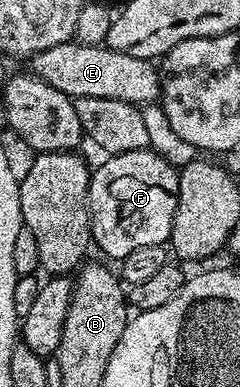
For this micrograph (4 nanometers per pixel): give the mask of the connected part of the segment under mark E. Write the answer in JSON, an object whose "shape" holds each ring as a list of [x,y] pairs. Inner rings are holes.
{"shape":[[[72,40],[31,55],[29,63],[30,73],[45,80],[45,84],[53,84],[57,92],[65,92],[72,100],[85,96],[105,96],[109,100],[125,100],[143,108],[146,102],[154,98],[156,101],[161,94],[160,71],[156,67],[154,70],[151,67],[154,65],[148,59],[110,50],[105,44],[86,46]]]}

